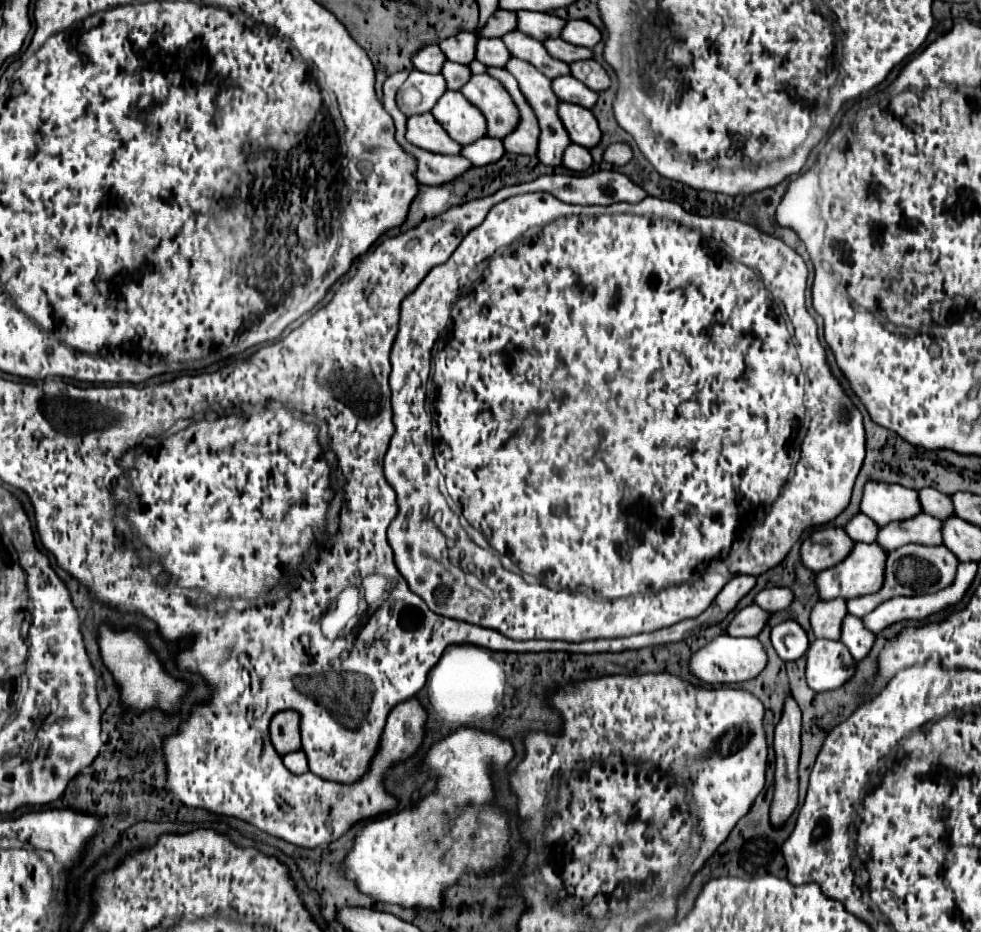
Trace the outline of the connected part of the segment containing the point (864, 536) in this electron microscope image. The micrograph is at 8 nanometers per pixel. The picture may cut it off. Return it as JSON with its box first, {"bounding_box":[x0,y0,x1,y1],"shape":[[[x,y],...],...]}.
{"bounding_box":[844,513,880,543],"shape":[[[858,513],[854,519],[850,519],[844,529],[856,543],[858,541],[862,541],[862,543],[876,541],[876,531],[880,531],[880,527],[876,523],[872,523],[872,519],[868,519],[864,513]]]}

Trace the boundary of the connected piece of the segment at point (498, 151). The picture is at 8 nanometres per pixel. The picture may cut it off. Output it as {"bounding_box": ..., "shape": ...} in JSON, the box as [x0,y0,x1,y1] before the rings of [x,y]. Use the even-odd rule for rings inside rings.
{"bounding_box":[462,137,504,165],"shape":[[[482,137],[462,149],[462,155],[470,159],[474,165],[486,165],[494,163],[504,155],[504,143],[502,139],[492,139],[492,137]]]}

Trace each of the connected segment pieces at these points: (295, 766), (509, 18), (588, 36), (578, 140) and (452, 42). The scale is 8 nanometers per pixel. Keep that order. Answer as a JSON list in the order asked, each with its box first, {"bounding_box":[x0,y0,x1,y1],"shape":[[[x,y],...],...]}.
[{"bounding_box":[284,751,308,773],"shape":[[[294,751],[284,755],[284,765],[292,771],[292,773],[306,773],[308,771],[308,761],[304,751]]]},{"bounding_box":[482,9,516,37],"shape":[[[500,9],[490,17],[486,27],[482,29],[482,37],[502,37],[514,29],[516,29],[516,11]]]},{"bounding_box":[562,21,602,49],"shape":[[[568,21],[562,31],[562,39],[572,45],[582,45],[592,49],[602,39],[602,33],[588,21]]]},{"bounding_box":[558,103,602,149],"shape":[[[560,103],[558,115],[570,133],[572,143],[588,147],[588,149],[592,149],[600,143],[602,131],[590,109],[584,109],[584,107],[572,105],[572,103]]]},{"bounding_box":[440,31,478,65],"shape":[[[462,31],[450,39],[440,41],[440,49],[444,51],[444,55],[454,61],[454,63],[462,63],[462,65],[470,65],[476,57],[476,43],[478,37],[470,31]]]}]

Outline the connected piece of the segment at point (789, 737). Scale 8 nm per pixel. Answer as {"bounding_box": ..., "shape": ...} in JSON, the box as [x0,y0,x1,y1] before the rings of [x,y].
{"bounding_box":[770,697,802,827],"shape":[[[792,697],[786,699],[784,705],[784,715],[780,723],[776,725],[774,733],[774,751],[776,751],[776,779],[774,779],[774,799],[770,805],[770,823],[774,827],[782,827],[786,819],[794,813],[798,805],[798,759],[800,759],[800,731],[802,731],[802,721],[800,721],[800,709]]]}

